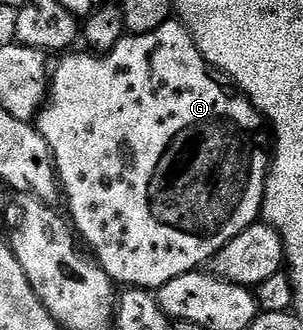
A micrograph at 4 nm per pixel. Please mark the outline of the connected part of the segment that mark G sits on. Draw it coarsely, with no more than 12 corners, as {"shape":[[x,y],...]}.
{"shape":[[178,19],[68,52],[70,224],[158,291],[260,220],[265,118]]}

